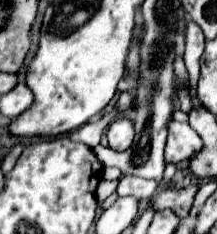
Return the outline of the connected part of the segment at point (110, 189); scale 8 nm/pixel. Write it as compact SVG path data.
M101 179L100 183L96 190L96 198L98 201L98 204L102 204L107 197L109 197L117 188L119 183L119 179L116 180L105 180Z

